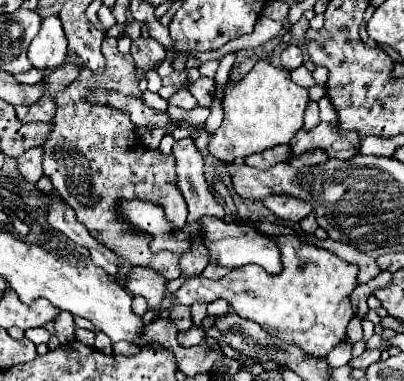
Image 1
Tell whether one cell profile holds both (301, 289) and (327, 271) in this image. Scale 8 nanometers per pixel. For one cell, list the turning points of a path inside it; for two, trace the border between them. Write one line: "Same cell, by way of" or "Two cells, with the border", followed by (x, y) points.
Same cell, by way of (323, 286)

